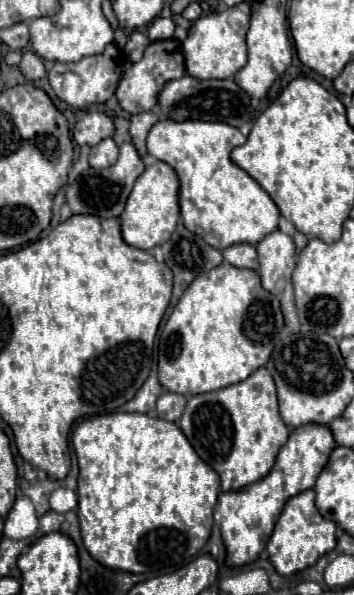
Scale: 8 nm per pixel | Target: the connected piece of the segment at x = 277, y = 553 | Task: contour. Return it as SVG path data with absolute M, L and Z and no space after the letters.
M302 491L292 497L278 517L270 541L266 545L270 563L280 575L294 575L306 567L312 567L324 553L330 553L336 547L336 523L324 519L314 505L314 491Z

